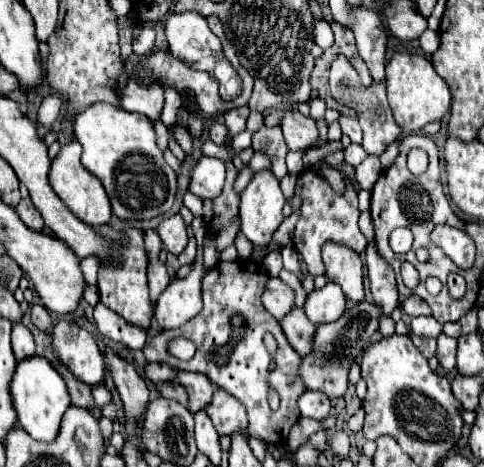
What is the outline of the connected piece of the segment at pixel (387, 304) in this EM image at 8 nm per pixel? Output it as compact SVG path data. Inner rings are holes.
M371 246L367 250L367 274L371 282L371 294L375 304L381 308L383 314L391 314L395 308L399 308L399 292L395 274L391 272L391 266L379 256L377 248Z

